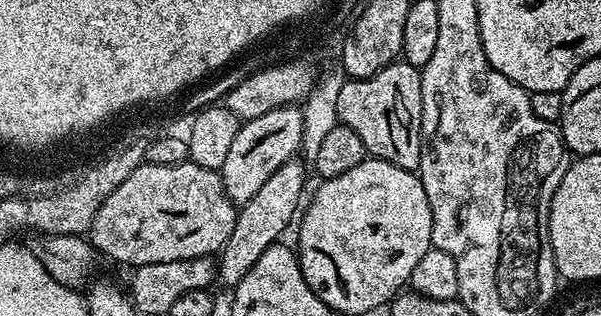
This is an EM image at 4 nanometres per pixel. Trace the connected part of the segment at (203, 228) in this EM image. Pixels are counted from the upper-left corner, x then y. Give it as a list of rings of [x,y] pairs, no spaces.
[[[191,160],[178,164],[143,164],[131,172],[98,208],[90,227],[90,241],[101,255],[113,258],[129,268],[187,258],[203,258],[223,250],[236,223],[238,210],[226,196],[219,173],[207,170]]]

